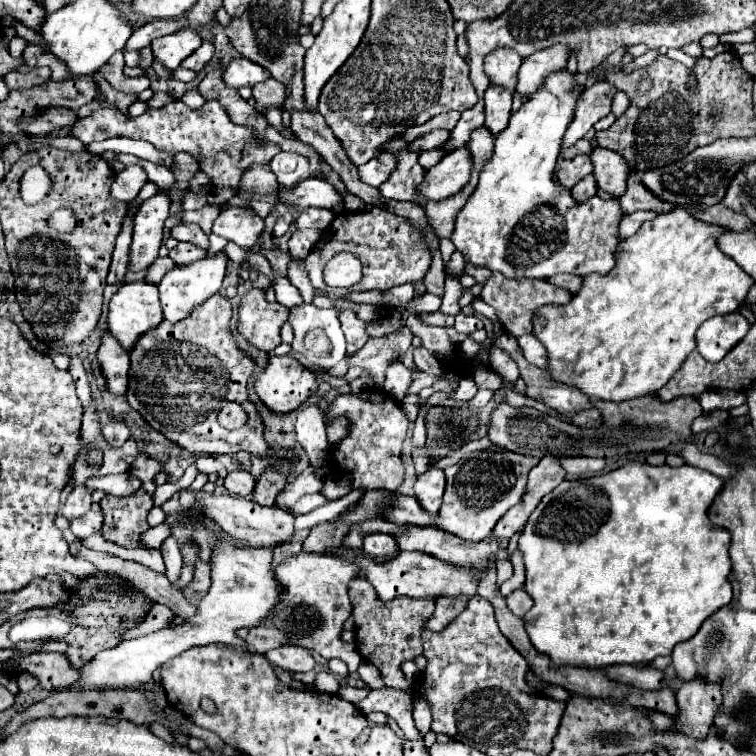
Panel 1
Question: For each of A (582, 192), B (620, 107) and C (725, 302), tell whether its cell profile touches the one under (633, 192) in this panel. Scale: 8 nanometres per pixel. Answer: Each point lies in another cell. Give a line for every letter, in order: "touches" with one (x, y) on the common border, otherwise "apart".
A: apart
B: apart
C: touches (668, 211)

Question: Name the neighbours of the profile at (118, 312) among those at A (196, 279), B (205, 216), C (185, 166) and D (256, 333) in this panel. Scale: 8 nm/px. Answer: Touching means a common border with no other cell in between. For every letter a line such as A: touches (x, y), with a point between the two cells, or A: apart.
A: touches (160, 302)
B: apart
C: apart
D: apart

